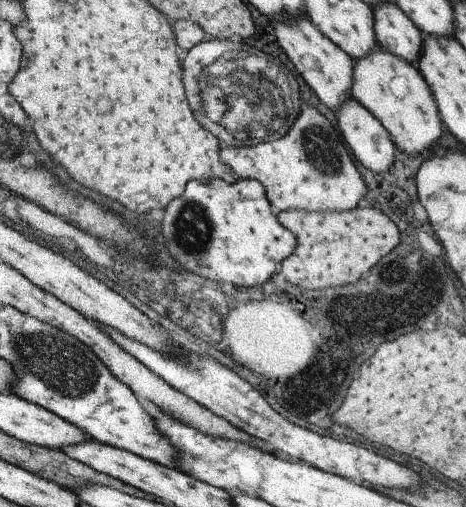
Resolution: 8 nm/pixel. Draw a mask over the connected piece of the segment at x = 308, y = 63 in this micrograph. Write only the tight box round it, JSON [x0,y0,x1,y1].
[272,16,354,112]

